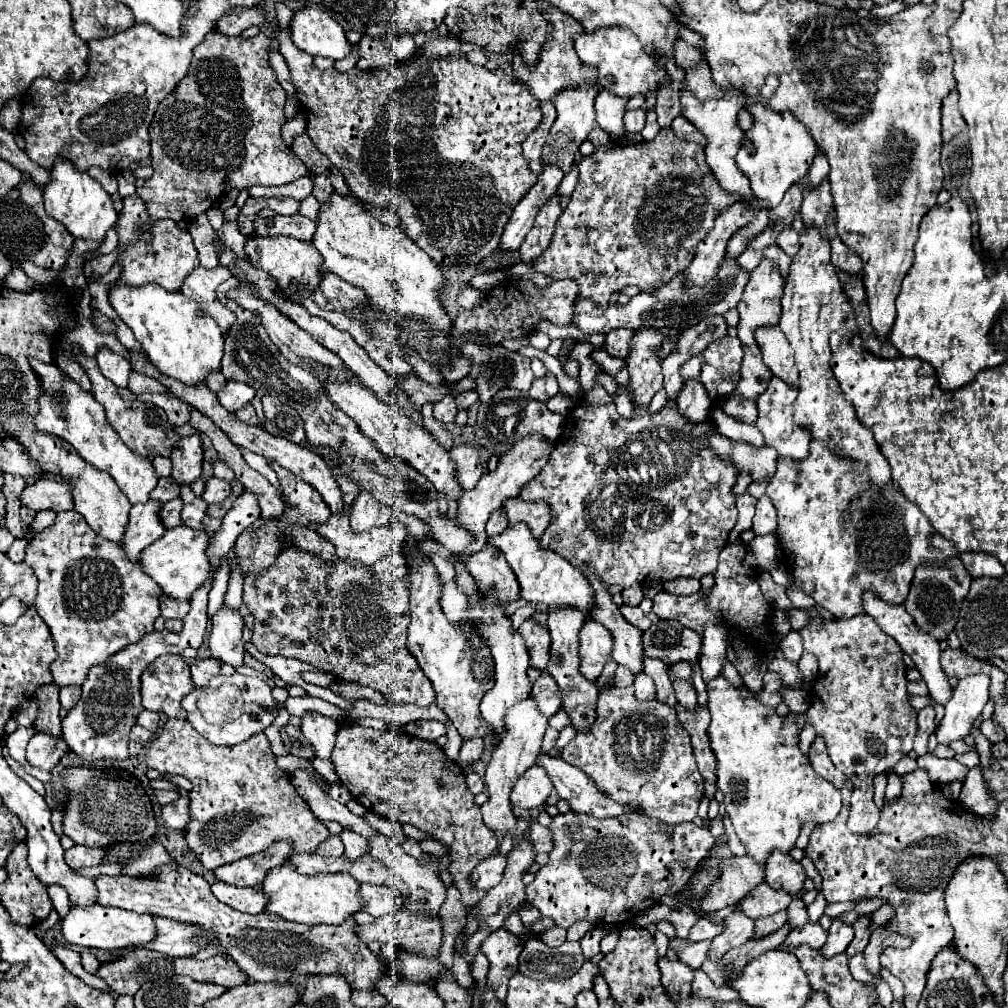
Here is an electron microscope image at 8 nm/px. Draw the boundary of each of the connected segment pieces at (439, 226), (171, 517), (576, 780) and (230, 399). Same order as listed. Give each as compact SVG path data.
M276 29L276 39L280 43L280 53L284 55L288 67L290 67L292 81L294 81L294 87L298 91L298 99L300 99L300 105L304 109L304 115L306 115L306 123L308 123L306 133L312 139L312 143L316 145L316 149L320 153L324 153L340 169L340 173L346 179L350 193L362 201L368 201L370 205L378 205L378 201L398 201L394 211L402 219L402 229L406 231L406 235L412 241L416 241L434 259L436 265L468 265L468 263L480 263L480 261L490 259L494 249L500 245L502 231L504 231L506 223L510 221L514 205L520 203L524 193L528 193L528 189L538 181L538 177L530 171L528 161L522 155L524 139L538 127L538 123L542 119L538 101L536 101L536 97L532 97L528 87L518 83L512 75L506 75L500 69L488 71L486 67L474 65L474 63L466 61L466 57L460 53L440 57L440 59L426 59L422 55L414 55L408 61L398 61L386 69L362 71L362 69L354 67L352 71L346 71L346 73L340 73L336 69L320 71L314 67L312 55L304 53L302 49L298 49L292 43L288 29L284 29L284 31Z
M178 497L178 499L168 501L168 503L162 507L160 517L162 517L162 523L164 523L164 527L166 527L166 529L174 529L174 527L182 525L182 521L180 521L182 505L184 505L184 501Z
M540 753L538 765L548 771L560 799L568 801L572 811L594 817L620 817L624 813L640 811L640 805L620 805L606 793L596 789L596 783L578 767L568 765L562 757L550 757Z
M226 381L226 385L218 391L218 401L222 407L226 407L228 411L238 411L242 409L246 403L250 403L254 399L256 391L250 385L244 383L236 383L236 381Z

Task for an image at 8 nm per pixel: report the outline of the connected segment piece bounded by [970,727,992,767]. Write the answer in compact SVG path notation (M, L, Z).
M974 727L970 735L974 737L974 743L976 743L978 751L982 751L982 765L984 765L984 767L988 767L988 765L992 763L992 759L990 759L990 747L992 747L992 743L990 743L982 733L980 733L980 729L978 729L978 727Z

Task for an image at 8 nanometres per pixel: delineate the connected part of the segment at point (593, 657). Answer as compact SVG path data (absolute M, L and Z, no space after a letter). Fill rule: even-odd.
M588 619L580 629L580 673L588 681L596 681L604 669L604 663L612 653L612 635L604 625Z

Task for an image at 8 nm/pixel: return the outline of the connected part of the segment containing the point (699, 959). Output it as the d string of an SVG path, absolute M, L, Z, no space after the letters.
M675 937L669 940L669 947L676 951L678 961L686 963L690 969L696 971L696 969L700 969L700 965L708 957L710 941L693 942L689 939L678 939L678 937Z

